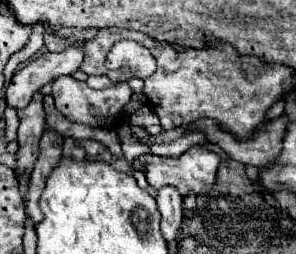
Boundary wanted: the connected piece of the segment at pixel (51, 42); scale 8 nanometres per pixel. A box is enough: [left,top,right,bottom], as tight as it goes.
[43,23,69,53]

